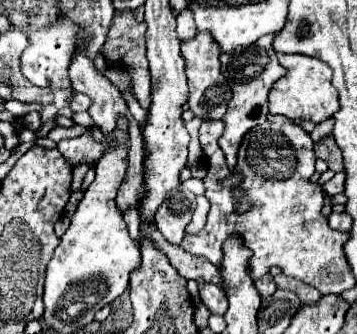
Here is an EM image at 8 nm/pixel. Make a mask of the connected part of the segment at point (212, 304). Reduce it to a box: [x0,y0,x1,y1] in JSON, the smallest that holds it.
[199,283,227,315]

